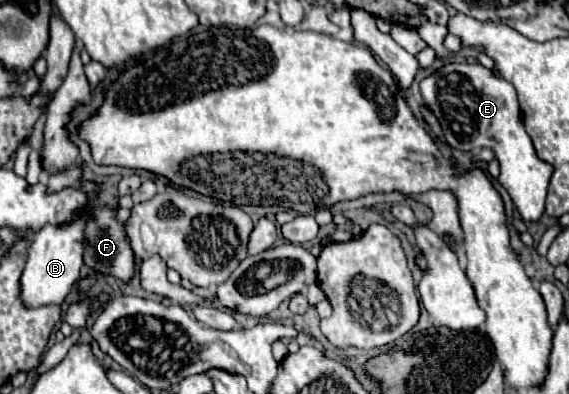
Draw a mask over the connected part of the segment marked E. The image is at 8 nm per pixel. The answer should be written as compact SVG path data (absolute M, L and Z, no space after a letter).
M449 64L421 80L421 94L437 116L445 142L463 152L491 148L499 162L499 184L509 192L513 206L525 222L537 222L545 210L547 182L553 166L539 160L529 134L523 128L517 92L507 80L495 78L481 64Z

